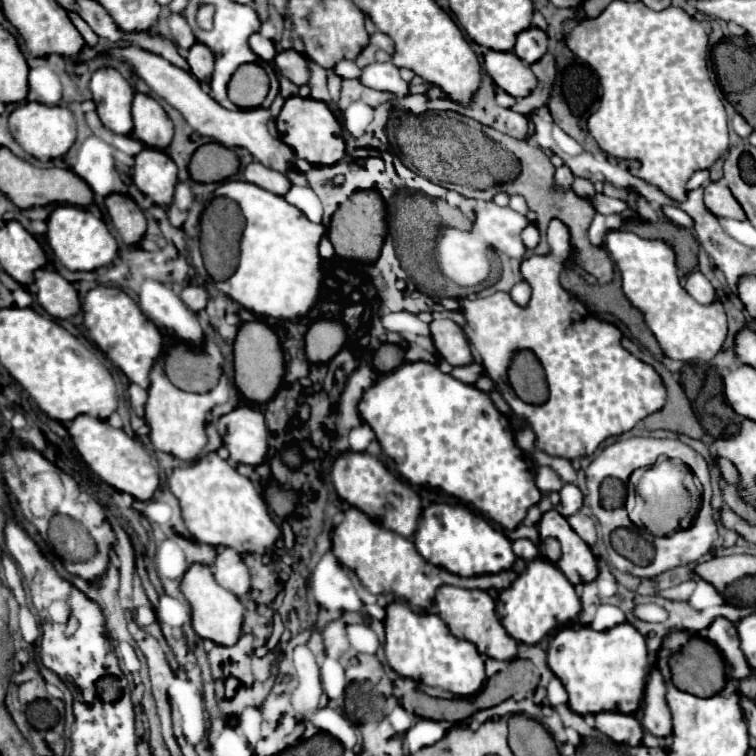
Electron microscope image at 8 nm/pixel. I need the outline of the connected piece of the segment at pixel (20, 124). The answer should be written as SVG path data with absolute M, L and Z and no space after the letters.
M23 102L9 116L9 130L25 152L41 162L61 158L75 142L75 118L65 106L45 106L39 102Z

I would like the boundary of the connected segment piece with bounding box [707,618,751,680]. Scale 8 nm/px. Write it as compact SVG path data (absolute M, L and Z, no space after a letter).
M715 618L715 622L711 622L711 626L707 628L707 638L721 650L725 662L729 664L731 678L741 680L749 676L751 668L747 666L747 660L739 648L739 638L733 622L729 622L727 618Z

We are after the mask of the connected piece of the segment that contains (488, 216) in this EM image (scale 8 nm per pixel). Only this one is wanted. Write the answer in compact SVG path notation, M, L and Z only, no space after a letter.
M489 202L487 210L477 212L477 220L473 222L473 232L463 232L455 228L441 228L441 234L437 238L437 258L441 272L457 282L459 286L475 286L481 284L489 274L489 262L485 258L487 248L503 248L507 256L511 258L523 258L525 256L525 244L521 240L521 232L527 226L525 216L517 214L509 206L499 208L493 202Z

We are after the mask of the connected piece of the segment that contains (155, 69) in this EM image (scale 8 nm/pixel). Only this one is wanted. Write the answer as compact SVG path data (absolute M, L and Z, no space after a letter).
M131 46L131 48L121 48L121 50L109 50L107 52L109 56L113 58L119 58L123 62L129 62L137 74L161 96L165 98L173 108L177 108L183 118L189 122L189 126L199 132L201 136L207 136L207 138L213 138L217 144L223 144L227 148L235 148L235 146L241 146L241 148L247 148L253 158L257 162L261 162L263 166L267 168L273 168L273 170L279 170L279 172L287 172L293 168L293 150L273 138L267 130L267 120L271 118L271 110L269 108L255 108L255 110L227 110L223 106L219 106L203 88L201 84L197 82L197 78L177 66L173 66L171 62L167 62L165 58L157 56L157 54L151 54L143 48L137 48L137 46Z

